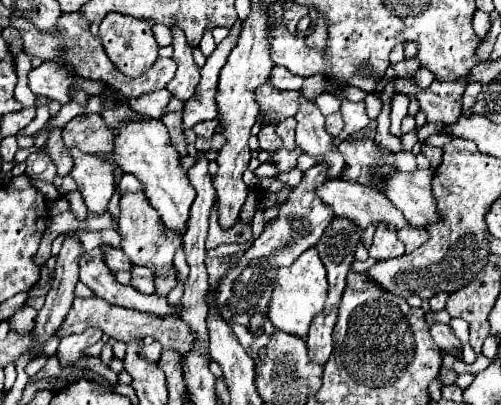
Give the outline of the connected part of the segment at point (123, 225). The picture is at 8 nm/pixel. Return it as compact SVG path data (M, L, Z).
M123 193L121 195L121 213L119 213L119 229L123 237L123 251L129 255L133 265L149 267L155 273L157 295L167 295L175 285L175 267L173 267L173 253L181 247L181 239L169 231L159 213L153 209L149 199L139 193Z

